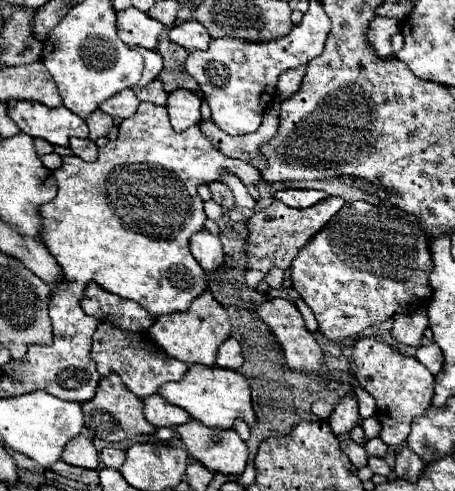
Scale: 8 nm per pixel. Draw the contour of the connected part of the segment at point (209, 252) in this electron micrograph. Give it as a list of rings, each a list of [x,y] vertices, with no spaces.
[[[200,232],[190,238],[190,250],[204,272],[216,272],[220,268],[220,256],[224,256],[220,238],[210,232]]]

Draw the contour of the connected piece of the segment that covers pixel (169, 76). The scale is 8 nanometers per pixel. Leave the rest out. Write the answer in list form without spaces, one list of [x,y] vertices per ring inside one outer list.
[[[162,36],[160,44],[158,44],[158,52],[164,58],[164,70],[158,76],[164,82],[164,90],[168,94],[178,90],[178,88],[186,88],[186,90],[196,92],[198,90],[198,82],[184,68],[184,62],[188,58],[188,50],[178,46],[178,44],[174,44],[166,36]]]

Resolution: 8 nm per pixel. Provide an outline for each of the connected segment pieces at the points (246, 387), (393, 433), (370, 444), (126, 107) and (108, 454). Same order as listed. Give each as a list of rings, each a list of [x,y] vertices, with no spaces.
[[[190,366],[190,372],[186,372],[184,380],[164,384],[160,388],[160,396],[164,396],[168,402],[184,408],[194,420],[210,426],[210,428],[232,428],[238,420],[246,422],[248,426],[256,424],[256,412],[250,398],[250,382],[248,376],[240,374],[238,370],[228,368],[204,368],[204,366]]]
[[[360,338],[354,344],[352,354],[352,372],[358,384],[368,390],[378,406],[378,420],[382,424],[380,438],[388,446],[400,446],[410,434],[410,422],[416,416],[422,416],[430,406],[434,394],[434,376],[424,364],[420,364],[414,356],[402,354],[390,344],[384,344],[376,338]]]
[[[380,438],[368,440],[368,442],[364,444],[364,448],[366,448],[366,452],[368,452],[370,456],[378,456],[378,458],[384,458],[386,452],[388,452],[388,446],[386,446]]]
[[[124,90],[124,92],[118,92],[116,96],[112,96],[112,100],[106,100],[104,104],[100,104],[100,110],[110,114],[112,118],[124,120],[124,118],[130,118],[136,112],[138,104],[140,104],[140,100],[136,98],[136,92]]]
[[[108,446],[108,448],[104,448],[100,452],[100,458],[102,458],[102,462],[108,468],[120,468],[124,464],[124,460],[126,460],[126,454],[124,454],[124,450],[118,450],[118,448]]]

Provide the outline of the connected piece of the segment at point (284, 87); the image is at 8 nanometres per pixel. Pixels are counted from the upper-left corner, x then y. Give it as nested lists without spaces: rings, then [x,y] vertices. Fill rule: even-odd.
[[[294,68],[294,70],[288,70],[288,72],[284,72],[280,76],[276,90],[278,90],[278,96],[282,100],[286,100],[286,98],[296,94],[296,90],[300,88],[300,80],[304,78],[304,72],[306,72],[306,68]]]

